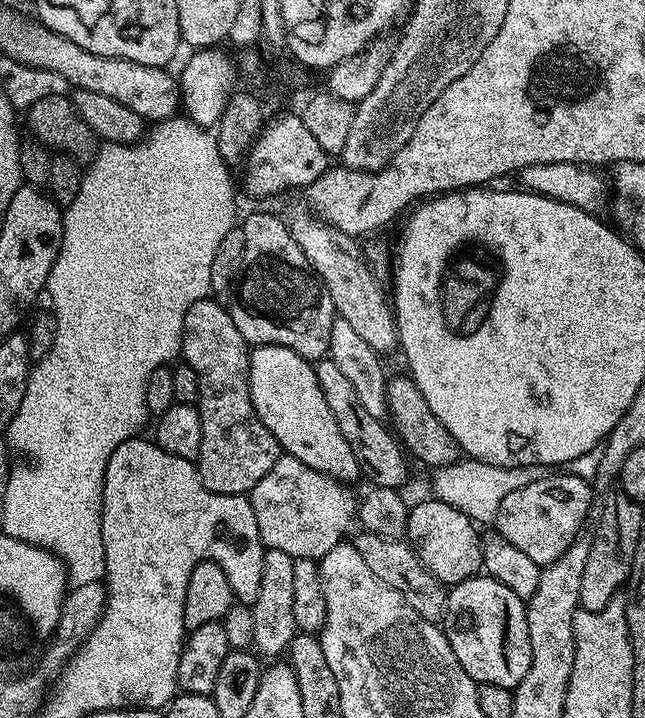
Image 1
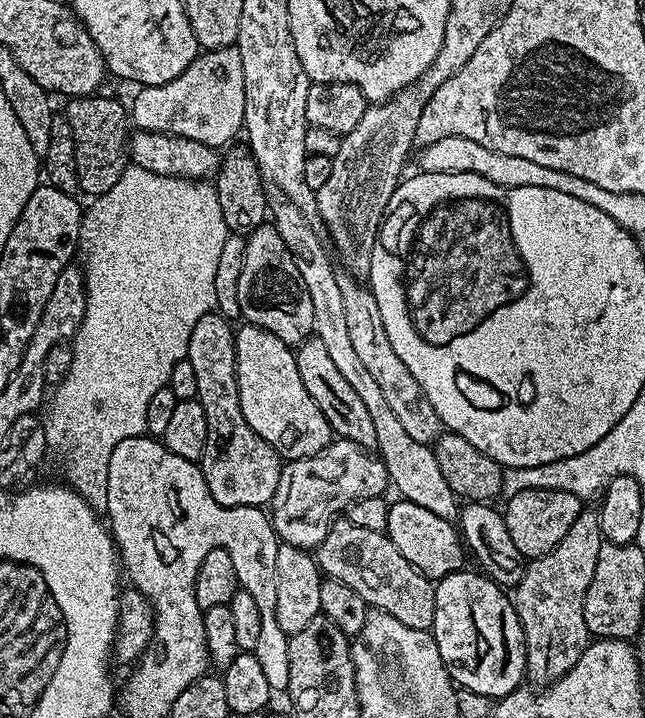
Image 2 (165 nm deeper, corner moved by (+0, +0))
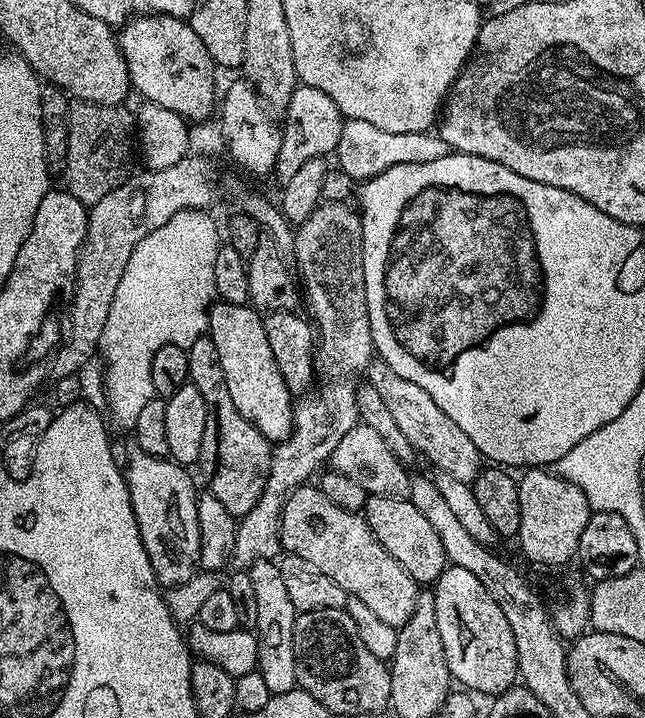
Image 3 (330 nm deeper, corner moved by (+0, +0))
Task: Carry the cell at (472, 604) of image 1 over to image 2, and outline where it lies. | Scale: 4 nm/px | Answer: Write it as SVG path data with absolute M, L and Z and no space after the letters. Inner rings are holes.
M461 570L449 576L443 576L435 585L434 622L430 631L436 640L438 654L442 654L442 662L446 670L460 688L474 690L474 694L486 694L499 698L521 687L525 679L528 663L524 631L516 613L515 603L510 599L509 593L479 571L468 571Z

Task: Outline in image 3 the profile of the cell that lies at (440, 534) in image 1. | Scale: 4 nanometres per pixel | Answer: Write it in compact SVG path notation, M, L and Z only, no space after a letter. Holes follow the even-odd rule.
M369 496L362 513L365 522L372 528L374 538L386 546L386 554L391 554L398 561L398 566L410 574L417 584L421 586L435 585L439 576L449 567L446 550L442 550L442 542L434 526L430 526L426 514L414 506L411 499L399 500L398 498L382 498Z

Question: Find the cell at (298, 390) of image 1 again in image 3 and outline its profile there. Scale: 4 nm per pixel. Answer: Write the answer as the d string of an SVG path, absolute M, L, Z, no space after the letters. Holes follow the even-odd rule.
M213 303L208 309L207 335L212 337L218 358L222 362L222 374L226 374L226 386L238 414L253 424L270 442L279 442L291 432L294 394L282 382L278 374L278 362L270 350L266 338L264 316L248 304Z

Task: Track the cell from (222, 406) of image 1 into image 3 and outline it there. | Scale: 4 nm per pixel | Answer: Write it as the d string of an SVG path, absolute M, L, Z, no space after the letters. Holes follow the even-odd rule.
M205 334L188 348L191 384L198 386L198 394L206 401L206 431L202 433L202 454L198 468L208 479L207 491L234 517L245 516L254 510L254 502L262 498L268 471L272 465L273 445L257 428L234 407L230 389L226 386L226 374L222 374L222 362L218 358L212 337Z

